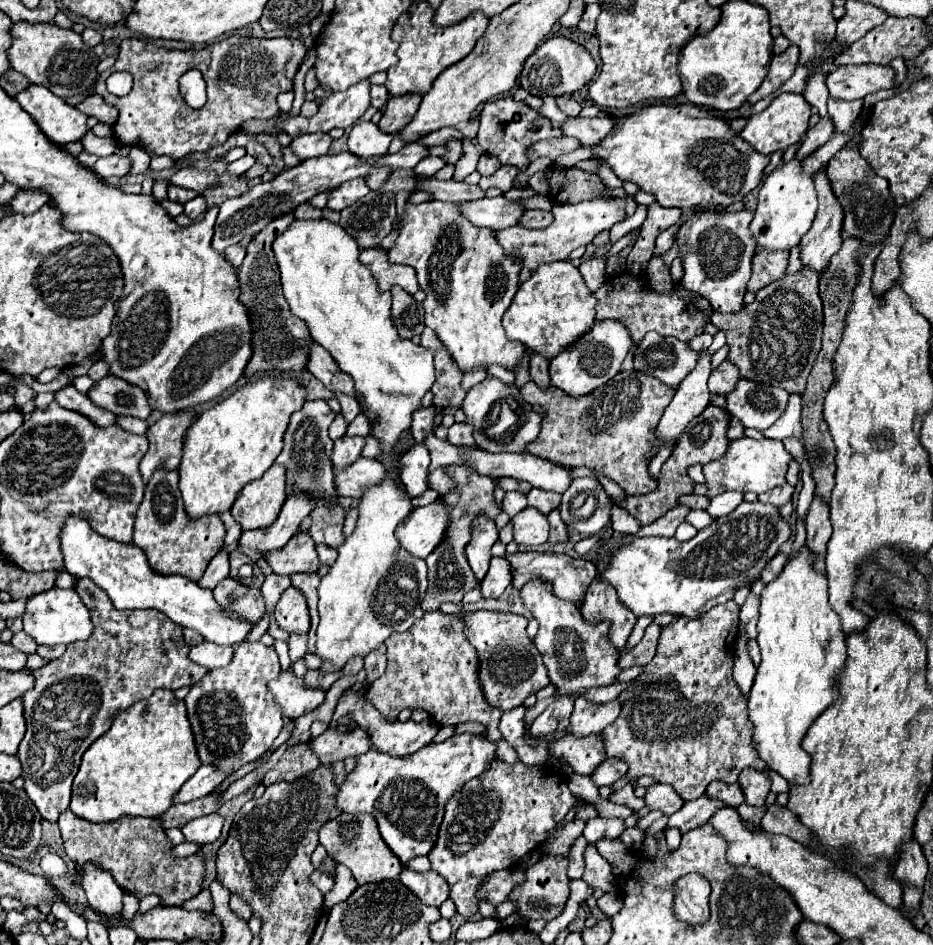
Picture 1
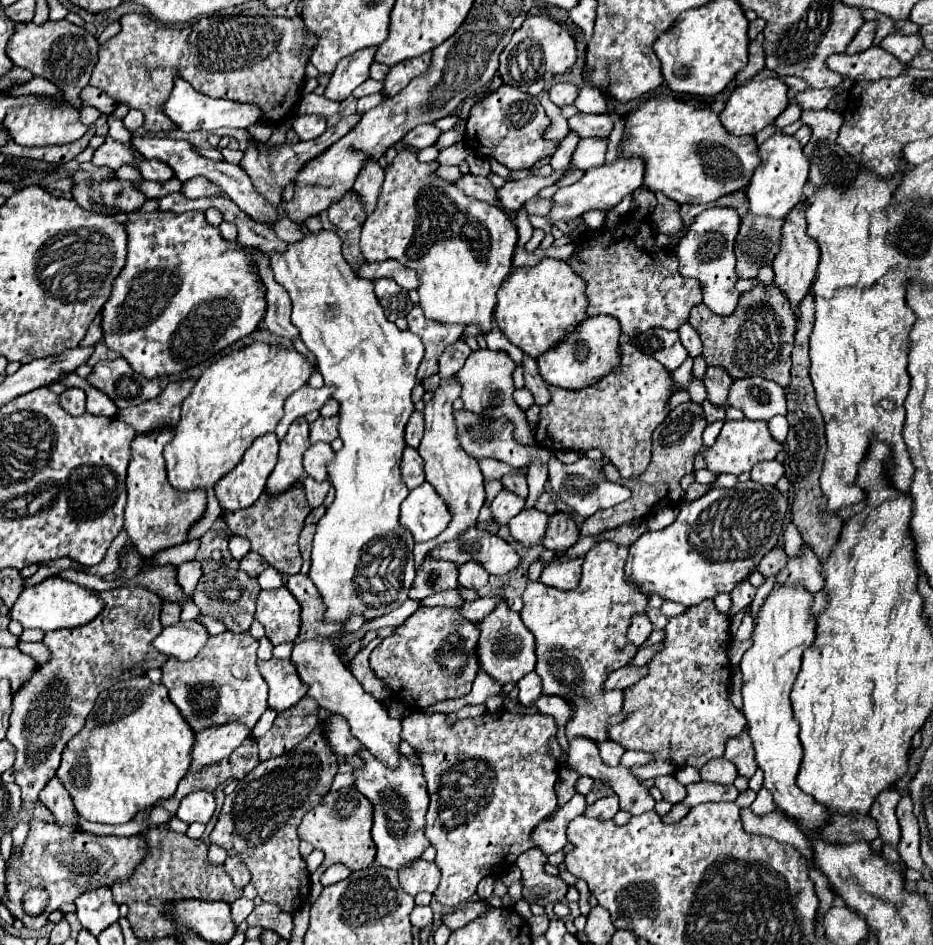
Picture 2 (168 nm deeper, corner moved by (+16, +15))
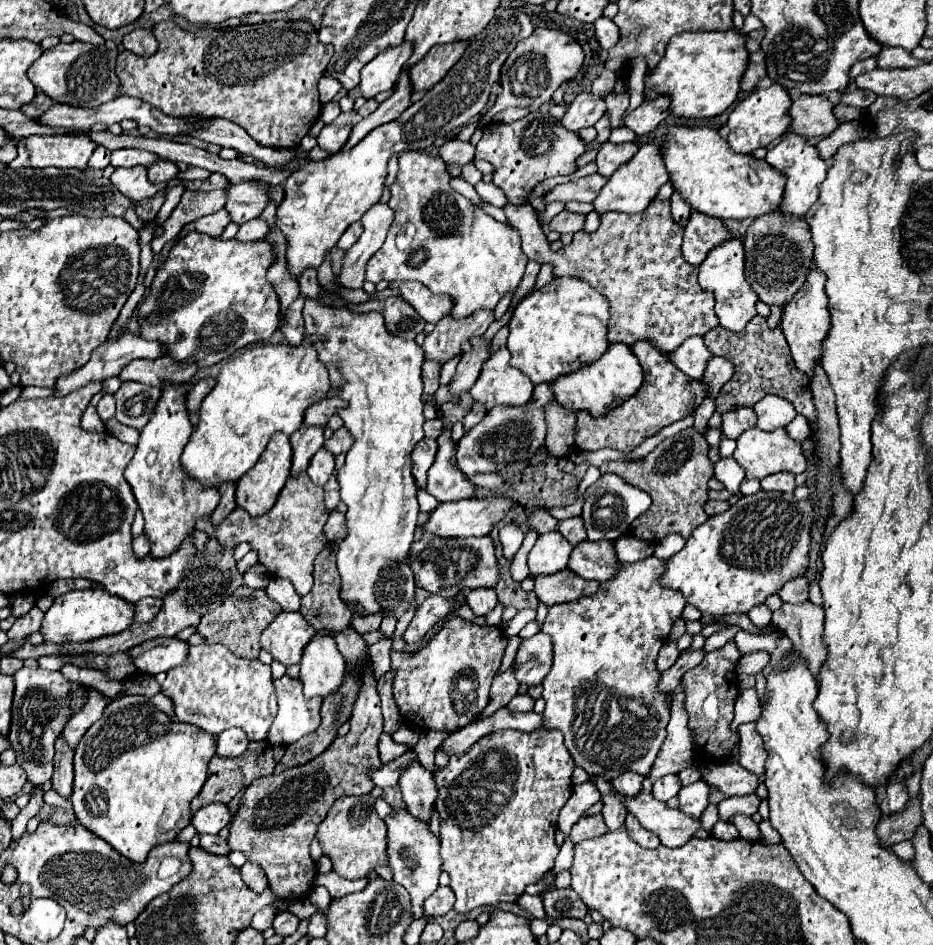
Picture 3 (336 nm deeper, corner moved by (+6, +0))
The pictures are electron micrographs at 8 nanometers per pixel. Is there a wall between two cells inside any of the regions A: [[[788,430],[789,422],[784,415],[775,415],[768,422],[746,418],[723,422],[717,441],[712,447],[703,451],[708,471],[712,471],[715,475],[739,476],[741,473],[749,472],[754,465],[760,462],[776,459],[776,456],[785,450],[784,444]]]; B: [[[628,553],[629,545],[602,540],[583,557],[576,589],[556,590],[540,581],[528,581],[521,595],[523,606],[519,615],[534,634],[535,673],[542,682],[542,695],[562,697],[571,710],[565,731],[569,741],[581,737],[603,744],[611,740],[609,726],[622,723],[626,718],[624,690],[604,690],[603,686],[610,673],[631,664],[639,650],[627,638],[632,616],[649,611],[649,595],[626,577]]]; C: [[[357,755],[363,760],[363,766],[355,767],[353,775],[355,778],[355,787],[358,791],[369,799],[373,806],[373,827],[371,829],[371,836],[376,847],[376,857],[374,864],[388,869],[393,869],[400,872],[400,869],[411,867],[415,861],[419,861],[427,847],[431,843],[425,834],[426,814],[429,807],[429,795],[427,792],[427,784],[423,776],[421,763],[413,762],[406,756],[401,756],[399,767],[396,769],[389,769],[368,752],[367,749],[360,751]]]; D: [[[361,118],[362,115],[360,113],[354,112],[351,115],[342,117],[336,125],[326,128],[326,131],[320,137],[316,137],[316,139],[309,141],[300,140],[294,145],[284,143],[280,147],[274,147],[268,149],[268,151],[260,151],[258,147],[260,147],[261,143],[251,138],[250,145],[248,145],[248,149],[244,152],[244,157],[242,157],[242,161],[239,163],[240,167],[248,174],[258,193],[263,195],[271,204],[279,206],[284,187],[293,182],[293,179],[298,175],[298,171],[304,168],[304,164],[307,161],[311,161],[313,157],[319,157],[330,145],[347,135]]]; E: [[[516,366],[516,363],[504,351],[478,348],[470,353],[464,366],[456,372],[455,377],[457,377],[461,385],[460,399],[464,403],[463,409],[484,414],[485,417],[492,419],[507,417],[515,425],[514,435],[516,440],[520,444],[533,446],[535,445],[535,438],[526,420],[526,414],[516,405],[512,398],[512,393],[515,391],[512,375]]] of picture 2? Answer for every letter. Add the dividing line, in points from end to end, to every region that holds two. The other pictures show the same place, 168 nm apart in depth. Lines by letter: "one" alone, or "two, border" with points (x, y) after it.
A: two, border (767, 422), (769, 432), (783, 444)
B: one
C: one
D: one
E: one

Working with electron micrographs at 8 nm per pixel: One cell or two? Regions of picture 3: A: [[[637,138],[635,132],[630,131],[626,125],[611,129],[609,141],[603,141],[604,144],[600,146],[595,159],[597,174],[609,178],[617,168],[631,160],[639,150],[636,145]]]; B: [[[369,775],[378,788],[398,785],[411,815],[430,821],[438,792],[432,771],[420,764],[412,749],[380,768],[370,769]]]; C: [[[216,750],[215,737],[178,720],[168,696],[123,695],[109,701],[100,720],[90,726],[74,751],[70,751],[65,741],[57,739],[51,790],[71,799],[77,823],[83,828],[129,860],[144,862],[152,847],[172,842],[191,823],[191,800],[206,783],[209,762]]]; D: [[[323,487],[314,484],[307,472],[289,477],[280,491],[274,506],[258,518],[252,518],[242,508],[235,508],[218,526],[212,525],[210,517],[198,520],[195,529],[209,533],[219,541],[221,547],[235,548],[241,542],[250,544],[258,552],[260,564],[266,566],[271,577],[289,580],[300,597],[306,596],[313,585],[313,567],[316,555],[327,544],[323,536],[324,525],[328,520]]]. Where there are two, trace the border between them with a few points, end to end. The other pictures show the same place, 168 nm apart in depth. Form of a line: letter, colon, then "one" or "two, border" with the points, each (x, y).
A: two, border (609, 141), (611, 140), (614, 143), (635, 142)
B: two, border (416, 759), (412, 758), (401, 768), (397, 784)
C: two, border (73, 751), (73, 775), (71, 798)
D: one

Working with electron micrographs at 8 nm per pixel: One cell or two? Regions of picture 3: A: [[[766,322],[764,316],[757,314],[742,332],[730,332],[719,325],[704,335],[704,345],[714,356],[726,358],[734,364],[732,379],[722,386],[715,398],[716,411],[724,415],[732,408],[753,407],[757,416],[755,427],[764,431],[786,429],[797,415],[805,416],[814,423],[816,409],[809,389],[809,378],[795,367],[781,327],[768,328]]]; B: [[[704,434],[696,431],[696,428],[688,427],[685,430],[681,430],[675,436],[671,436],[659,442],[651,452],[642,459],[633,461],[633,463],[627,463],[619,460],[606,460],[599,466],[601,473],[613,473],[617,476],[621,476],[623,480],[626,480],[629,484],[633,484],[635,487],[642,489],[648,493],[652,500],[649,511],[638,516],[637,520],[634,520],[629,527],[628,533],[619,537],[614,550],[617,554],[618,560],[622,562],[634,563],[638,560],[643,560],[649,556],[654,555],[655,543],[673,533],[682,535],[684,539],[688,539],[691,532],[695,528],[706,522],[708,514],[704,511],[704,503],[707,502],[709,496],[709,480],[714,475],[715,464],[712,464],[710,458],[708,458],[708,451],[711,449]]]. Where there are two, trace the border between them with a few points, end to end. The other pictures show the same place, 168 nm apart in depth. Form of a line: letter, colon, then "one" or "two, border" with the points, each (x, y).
A: two, border (753, 407), (764, 395), (773, 393), (787, 399), (797, 414)
B: two, border (628, 534), (641, 538), (654, 543)

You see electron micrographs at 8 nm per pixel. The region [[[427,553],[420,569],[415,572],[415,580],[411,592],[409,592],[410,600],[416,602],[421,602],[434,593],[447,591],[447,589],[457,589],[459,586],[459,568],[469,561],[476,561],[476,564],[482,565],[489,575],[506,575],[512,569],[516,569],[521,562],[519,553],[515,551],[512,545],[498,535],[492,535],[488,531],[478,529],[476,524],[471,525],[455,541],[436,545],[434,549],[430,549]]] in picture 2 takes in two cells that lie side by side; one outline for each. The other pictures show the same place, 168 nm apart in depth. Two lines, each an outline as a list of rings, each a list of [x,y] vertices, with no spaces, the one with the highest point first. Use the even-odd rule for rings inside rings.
[[[476,524],[471,525],[455,541],[436,545],[434,549],[430,549],[427,553],[427,556],[430,556],[433,560],[451,561],[458,568],[464,563],[469,563],[469,561],[476,561],[476,564],[482,565],[489,575],[506,575],[512,569],[516,569],[521,562],[519,553],[515,551],[512,545],[498,535],[492,535],[488,531],[478,529]]]
[[[430,556],[423,559],[420,569],[415,572],[415,580],[409,592],[410,600],[421,602],[434,593],[457,589],[459,568],[451,561],[433,560]]]

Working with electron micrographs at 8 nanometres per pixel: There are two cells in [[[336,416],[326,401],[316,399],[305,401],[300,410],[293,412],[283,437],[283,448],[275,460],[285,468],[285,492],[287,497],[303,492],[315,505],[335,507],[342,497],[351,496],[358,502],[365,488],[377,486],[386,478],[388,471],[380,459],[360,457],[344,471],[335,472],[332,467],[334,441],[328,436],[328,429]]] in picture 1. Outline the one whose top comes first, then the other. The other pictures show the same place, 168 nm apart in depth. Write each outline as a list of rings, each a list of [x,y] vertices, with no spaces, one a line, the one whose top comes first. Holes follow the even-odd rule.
[[[316,399],[305,401],[300,410],[293,412],[283,437],[283,448],[275,460],[285,468],[285,492],[287,497],[303,492],[315,505],[335,507],[343,496],[336,489],[335,470],[332,467],[334,441],[328,436],[328,429],[336,416],[326,401]]]
[[[360,457],[344,471],[335,472],[336,489],[340,496],[351,496],[358,502],[365,488],[377,486],[386,478],[388,471],[380,459]]]

